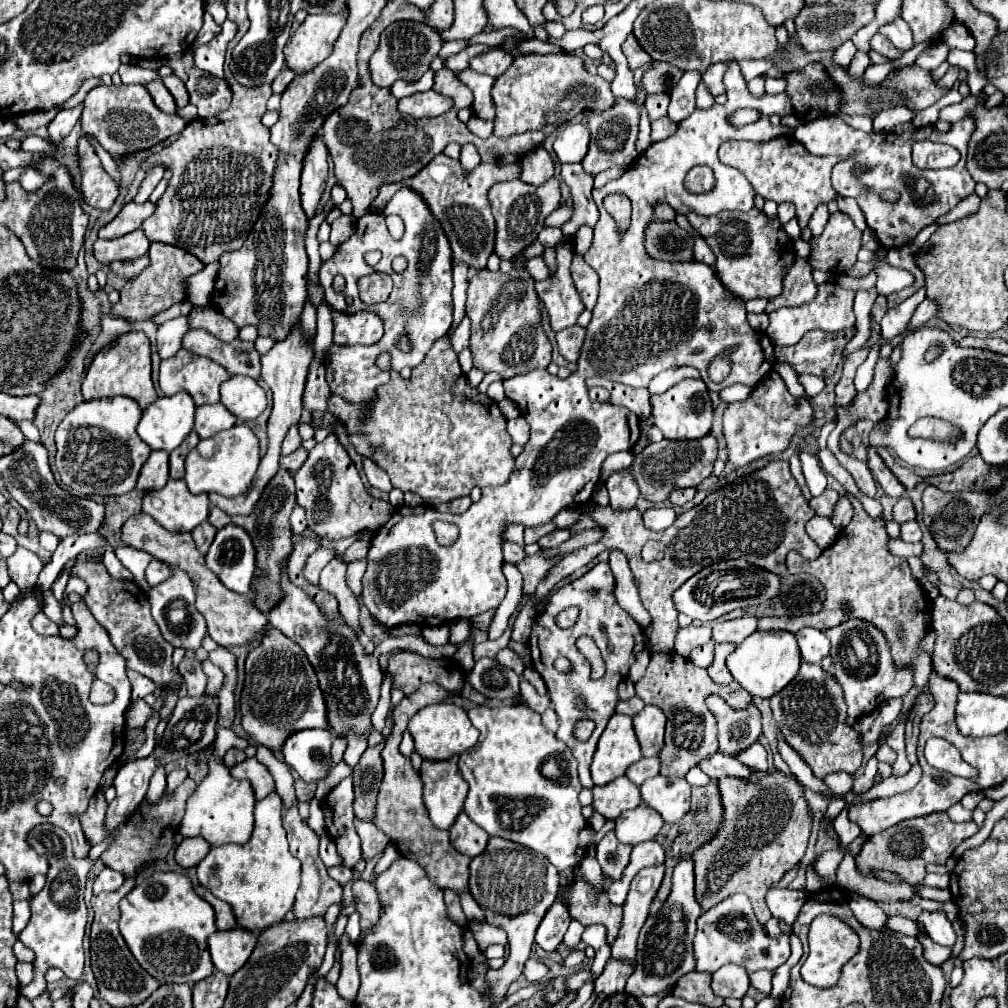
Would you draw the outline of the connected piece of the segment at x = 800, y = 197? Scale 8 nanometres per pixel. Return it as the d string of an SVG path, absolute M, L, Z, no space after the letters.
M778 137L768 143L726 141L722 145L722 163L736 167L764 199L772 199L776 203L792 203L796 207L796 219L802 231L808 227L816 205L836 199L836 191L830 183L830 171L838 159L840 157L810 155L794 137Z

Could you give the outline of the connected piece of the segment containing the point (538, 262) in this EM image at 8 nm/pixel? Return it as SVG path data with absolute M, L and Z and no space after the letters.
M537 256L527 261L526 268L535 282L547 279L550 275L543 256Z

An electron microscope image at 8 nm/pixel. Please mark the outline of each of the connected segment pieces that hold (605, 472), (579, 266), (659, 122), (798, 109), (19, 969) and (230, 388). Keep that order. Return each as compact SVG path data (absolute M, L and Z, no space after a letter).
M630 451L616 452L609 455L602 464L599 483L602 484L602 479L605 483L612 473L630 466L633 459L634 456Z
M574 255L574 261L572 261L572 279L574 279L574 285L586 305L586 309L594 309L596 305L596 297L598 297L598 275L596 271L578 255Z
M670 117L656 119L656 141L662 141L662 139L674 135L674 131L676 131L676 123L670 121Z
M808 63L800 71L788 71L786 93L792 99L794 115L806 123L834 115L840 109L840 95L822 63Z
M16 963L16 977L20 981L20 987L26 987L32 981L32 963Z
M234 375L220 387L220 403L238 419L256 419L266 409L264 389L244 375Z

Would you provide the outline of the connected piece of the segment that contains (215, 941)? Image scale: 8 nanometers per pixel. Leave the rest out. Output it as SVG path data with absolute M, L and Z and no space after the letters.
M230 929L230 931L216 931L208 937L208 949L212 955L214 967L232 977L252 955L256 945L256 933L246 929Z

